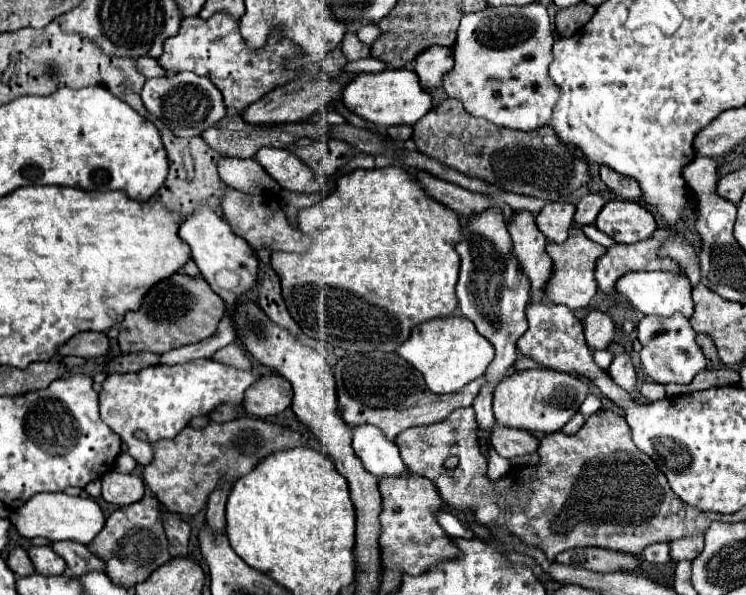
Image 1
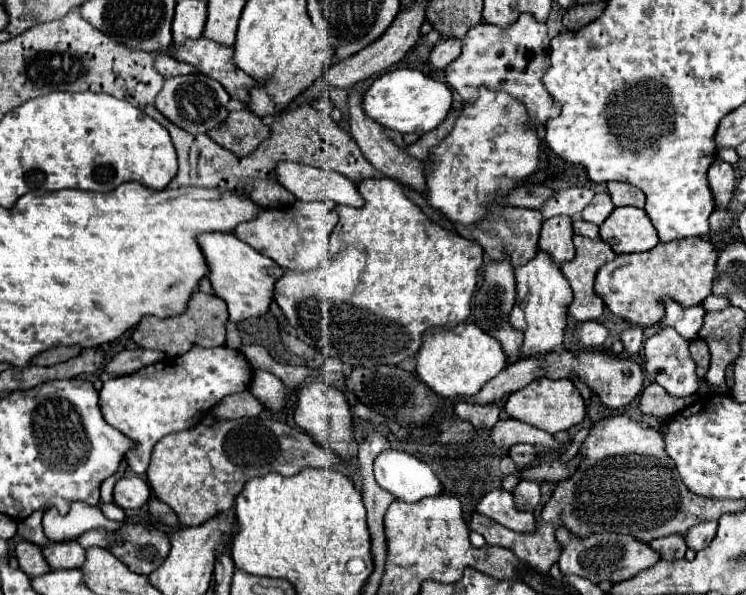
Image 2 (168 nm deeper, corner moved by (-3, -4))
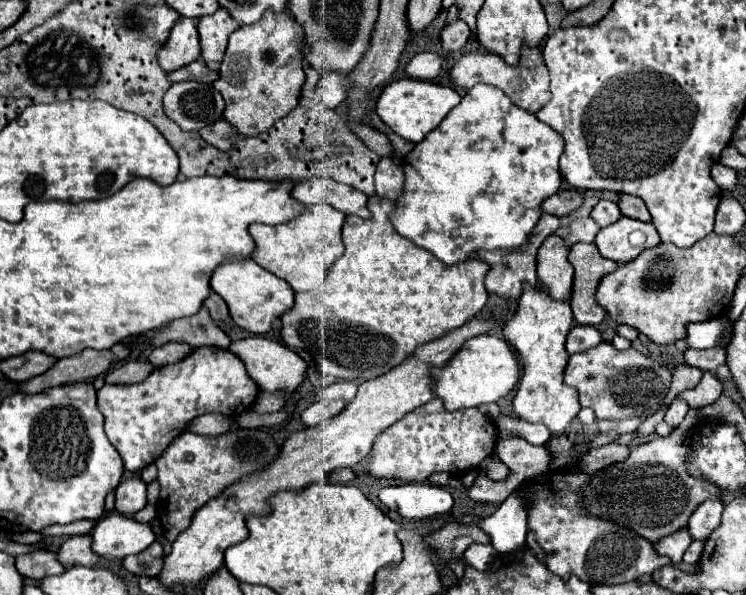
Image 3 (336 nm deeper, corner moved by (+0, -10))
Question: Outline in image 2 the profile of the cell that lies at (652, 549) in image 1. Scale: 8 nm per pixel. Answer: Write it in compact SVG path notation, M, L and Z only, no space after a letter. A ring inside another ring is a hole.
M679 534L653 540L649 546L655 548L663 560L681 560L685 556L685 550L687 550L685 540Z

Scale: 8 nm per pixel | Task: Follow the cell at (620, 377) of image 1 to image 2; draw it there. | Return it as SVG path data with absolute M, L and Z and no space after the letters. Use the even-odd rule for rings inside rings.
M629 328L621 334L621 342L627 350L629 356L637 356L639 354L639 348L643 344L643 330L641 328Z

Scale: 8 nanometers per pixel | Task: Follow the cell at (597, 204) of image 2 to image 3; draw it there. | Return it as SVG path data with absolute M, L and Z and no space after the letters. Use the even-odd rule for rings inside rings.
M600 200L594 208L592 208L592 214L590 214L602 228L608 226L608 224L614 224L616 220L620 220L624 214L620 214L620 206L616 202L610 202L610 200Z

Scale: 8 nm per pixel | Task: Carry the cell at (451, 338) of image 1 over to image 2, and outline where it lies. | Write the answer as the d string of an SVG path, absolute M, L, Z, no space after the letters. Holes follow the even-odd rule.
M461 322L459 326L443 326L435 330L427 330L423 334L421 348L415 356L417 376L441 398L459 398L473 396L481 390L481 386L495 378L505 366L507 358L503 354L501 344L485 334L477 324Z

